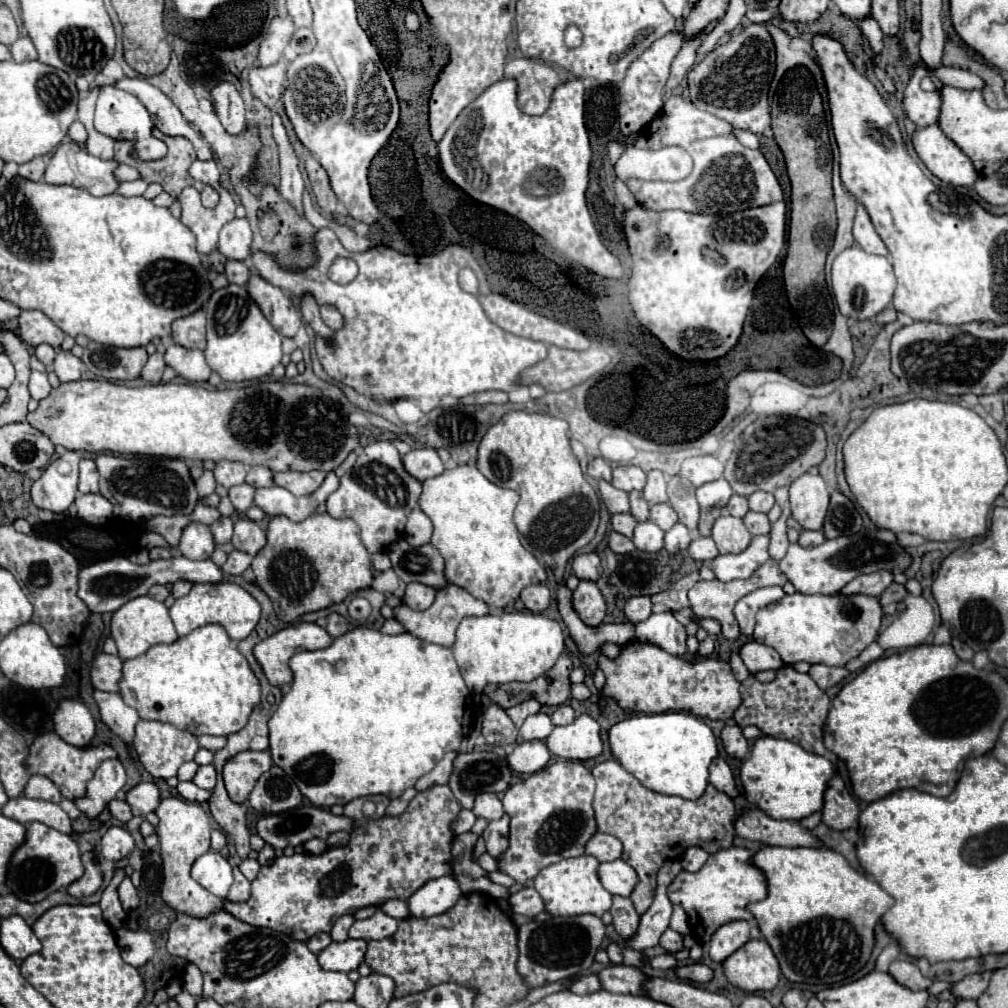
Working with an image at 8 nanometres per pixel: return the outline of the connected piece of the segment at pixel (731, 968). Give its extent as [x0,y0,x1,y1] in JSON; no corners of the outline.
[724,939,780,993]

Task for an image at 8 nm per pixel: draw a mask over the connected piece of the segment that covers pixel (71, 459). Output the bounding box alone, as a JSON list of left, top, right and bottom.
[32,451,78,513]

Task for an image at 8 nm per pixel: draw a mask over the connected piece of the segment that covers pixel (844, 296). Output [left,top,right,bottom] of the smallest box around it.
[832,245,896,319]

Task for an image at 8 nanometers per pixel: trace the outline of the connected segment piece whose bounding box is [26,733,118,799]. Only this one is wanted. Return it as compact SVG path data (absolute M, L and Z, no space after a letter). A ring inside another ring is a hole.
M42 733L30 745L30 755L26 757L26 771L30 775L48 777L66 799L78 799L86 793L86 783L94 777L94 771L100 767L100 763L106 759L116 759L116 757L118 753L110 745L80 749L80 747L68 745L56 733Z

